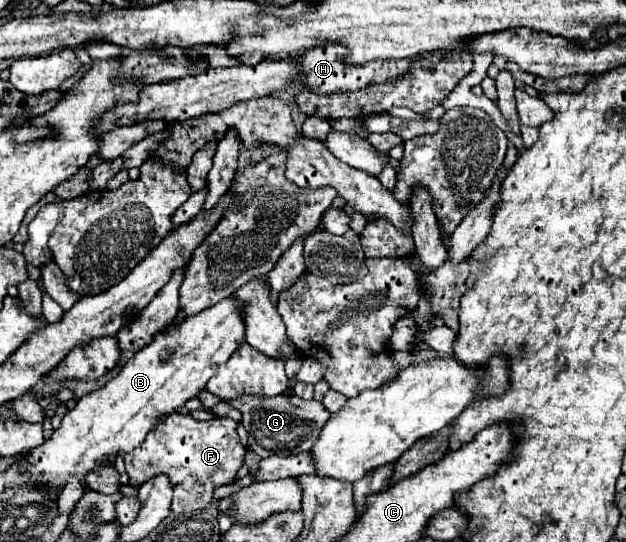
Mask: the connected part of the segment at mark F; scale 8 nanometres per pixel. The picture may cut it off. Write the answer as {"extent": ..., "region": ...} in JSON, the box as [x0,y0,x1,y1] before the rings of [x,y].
{"extent":[122,412,244,512],"region":[[[180,412],[170,414],[158,430],[152,430],[138,450],[122,454],[126,460],[126,472],[130,484],[140,486],[154,474],[168,474],[174,486],[172,512],[192,512],[206,508],[214,496],[214,490],[236,480],[236,472],[244,462],[244,446],[236,432],[238,422],[232,418],[214,418],[208,422],[198,422],[192,416]]]}

